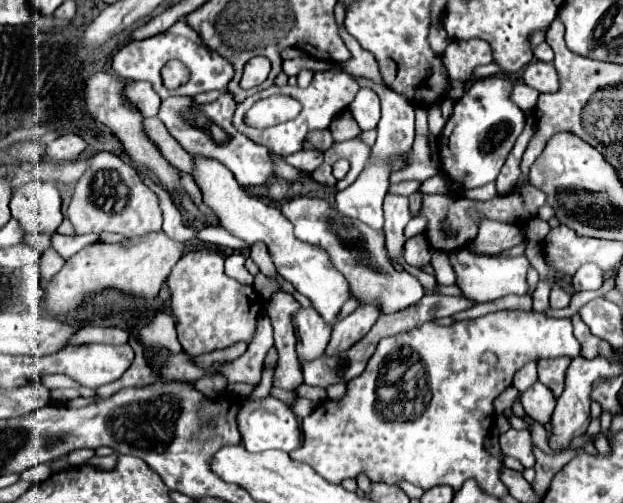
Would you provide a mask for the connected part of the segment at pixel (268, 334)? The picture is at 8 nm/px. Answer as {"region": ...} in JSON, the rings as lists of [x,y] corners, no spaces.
{"region":[[[262,315],[258,319],[258,331],[256,331],[252,343],[248,345],[248,351],[242,357],[230,361],[228,365],[220,365],[216,369],[216,373],[222,375],[226,379],[226,383],[258,383],[260,375],[262,375],[264,357],[272,345],[274,345],[272,325],[270,325],[268,317]]]}

